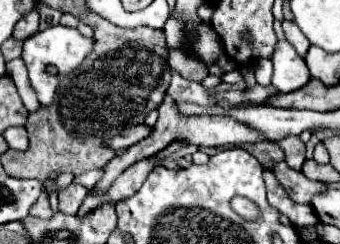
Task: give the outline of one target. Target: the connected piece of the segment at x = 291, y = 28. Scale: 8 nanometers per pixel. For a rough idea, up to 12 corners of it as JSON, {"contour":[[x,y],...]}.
{"contour":[[282,22],[286,40],[304,58],[310,48],[308,38],[296,22]]}

